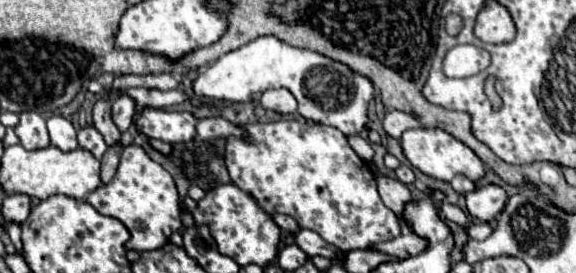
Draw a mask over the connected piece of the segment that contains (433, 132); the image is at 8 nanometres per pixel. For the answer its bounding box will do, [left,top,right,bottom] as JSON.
[400,127,486,181]

